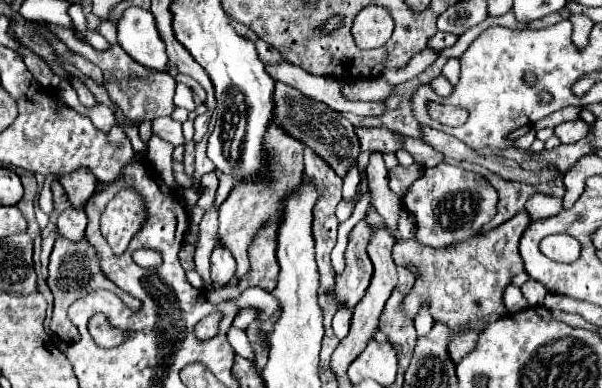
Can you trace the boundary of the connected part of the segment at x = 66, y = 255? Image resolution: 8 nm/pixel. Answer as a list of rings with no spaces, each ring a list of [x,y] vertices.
[[[58,235],[56,243],[54,243],[54,251],[50,255],[50,267],[48,269],[50,269],[48,287],[54,293],[54,315],[52,315],[52,321],[50,321],[50,329],[62,341],[74,343],[74,341],[78,341],[80,335],[78,335],[78,329],[70,323],[70,319],[66,315],[66,309],[72,305],[72,301],[84,297],[92,289],[108,289],[108,291],[116,289],[118,291],[118,287],[112,281],[106,281],[106,277],[102,275],[102,271],[98,269],[96,253],[94,253],[94,249],[90,249],[86,239],[82,239],[80,243],[72,243],[72,241]]]

